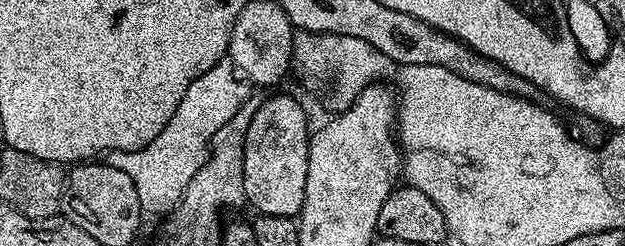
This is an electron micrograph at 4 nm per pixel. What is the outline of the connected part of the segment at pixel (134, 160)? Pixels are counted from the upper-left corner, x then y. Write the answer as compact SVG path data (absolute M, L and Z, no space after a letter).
M221 64L210 68L210 72L198 76L189 84L174 116L156 139L139 150L108 151L108 165L126 172L126 176L134 180L145 215L171 215L179 207L190 180L194 180L196 173L208 162L214 132L218 132L218 128L222 128L222 124L226 124L226 120L230 120L230 116L245 105L247 98L244 97L248 90L249 83L235 66Z

